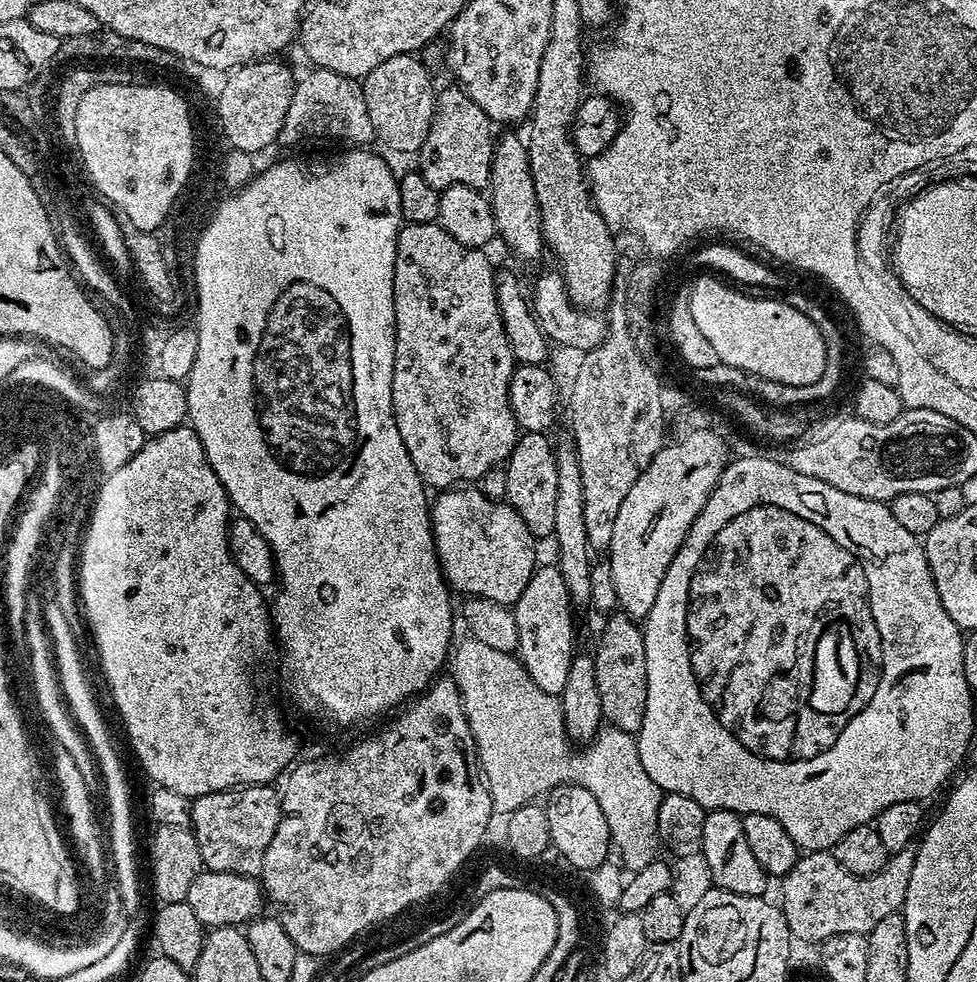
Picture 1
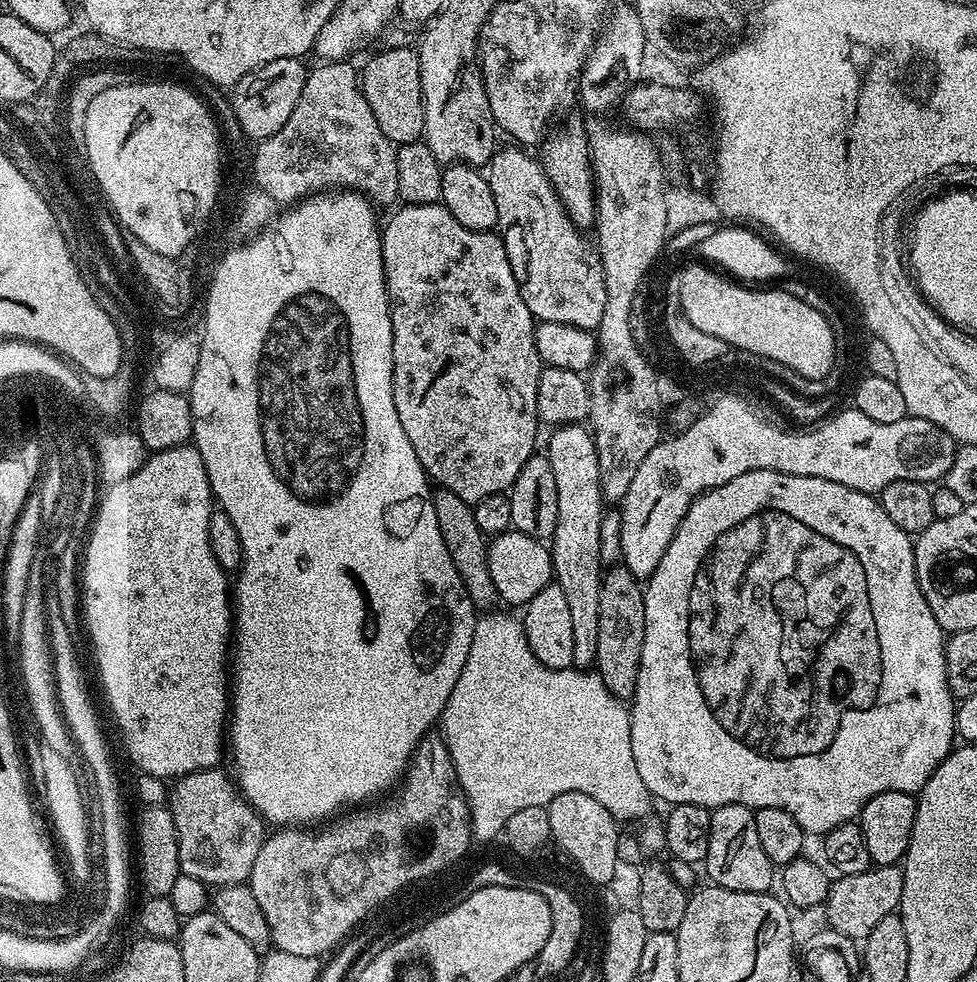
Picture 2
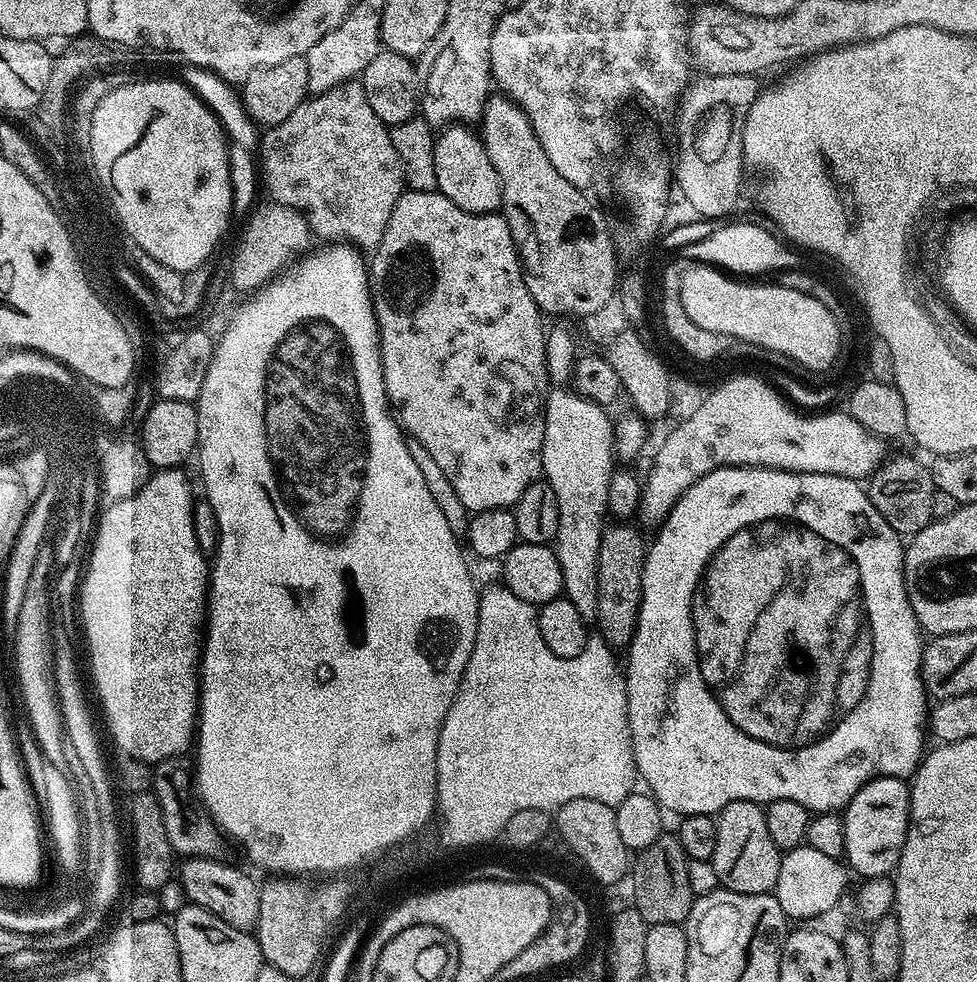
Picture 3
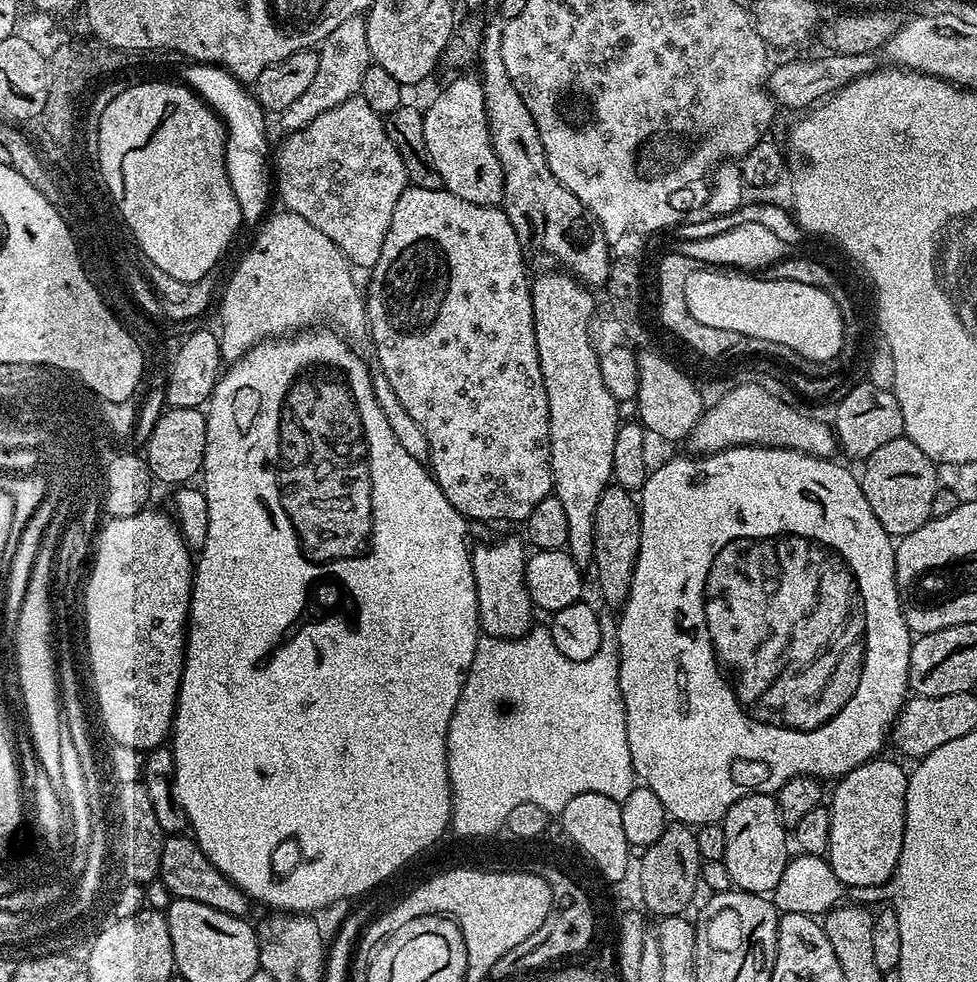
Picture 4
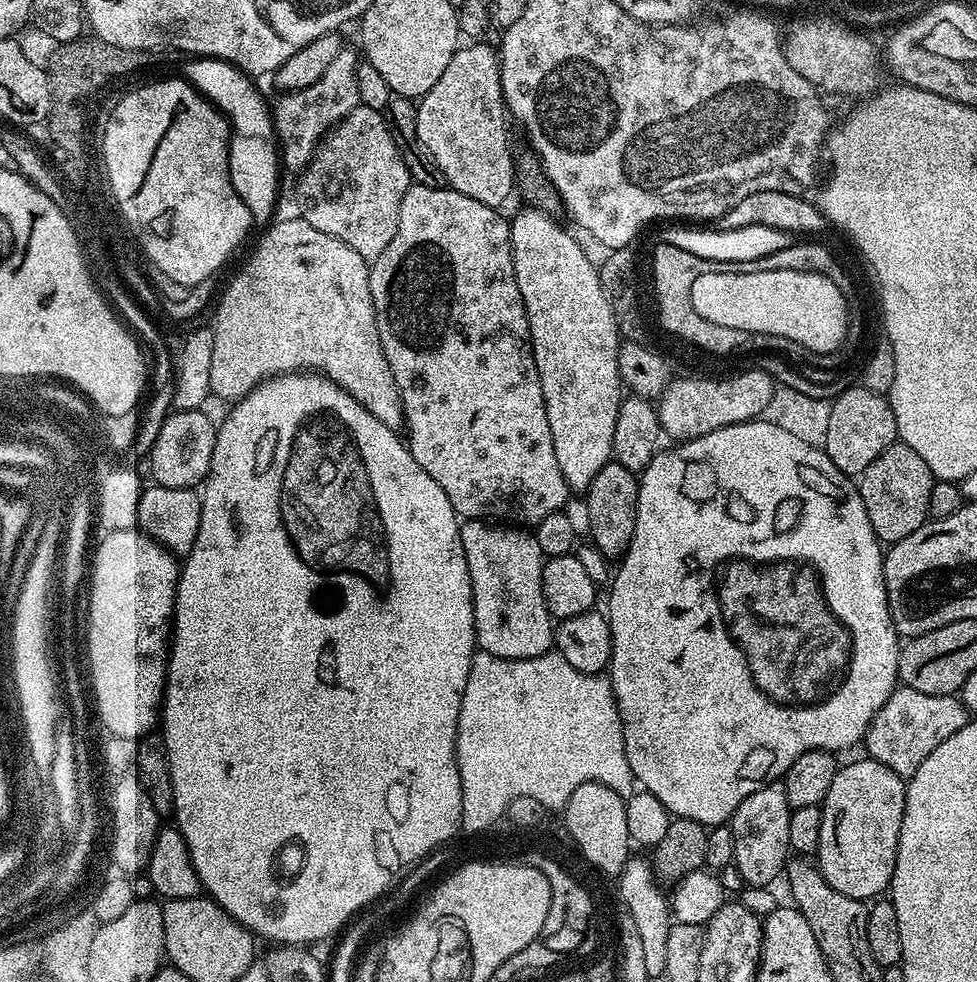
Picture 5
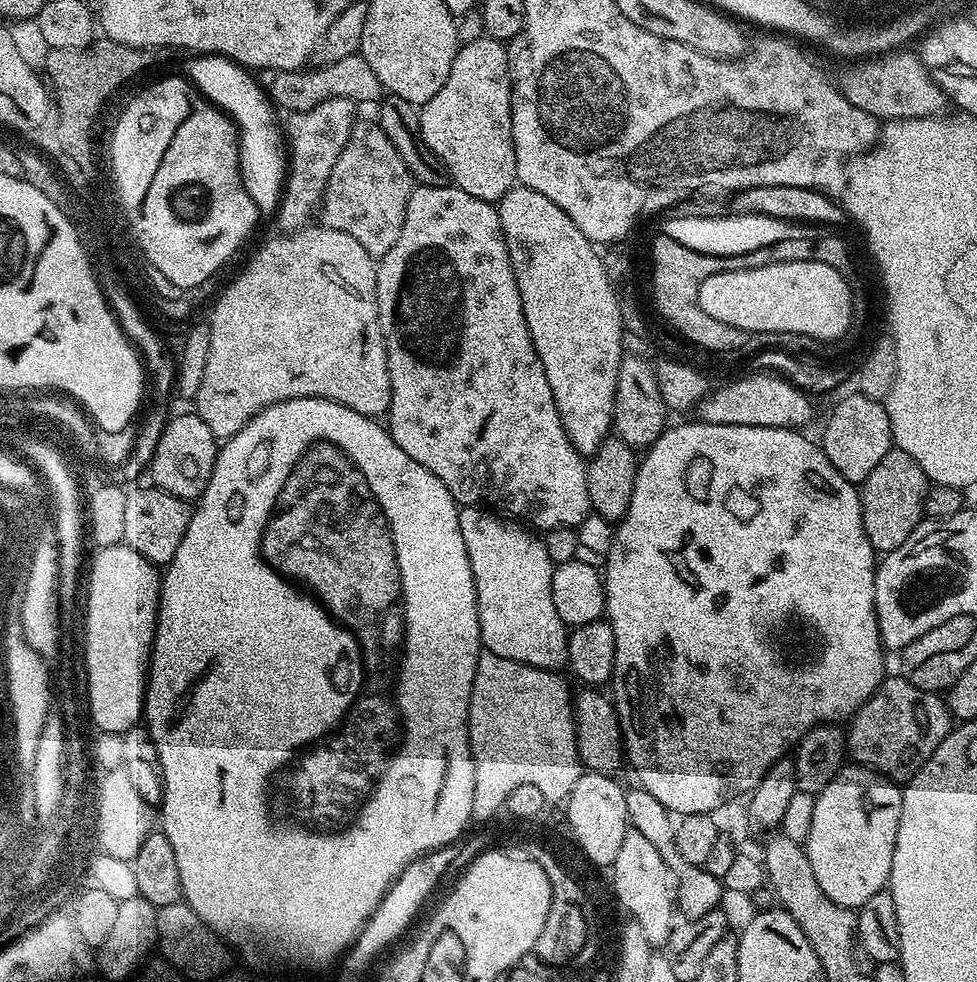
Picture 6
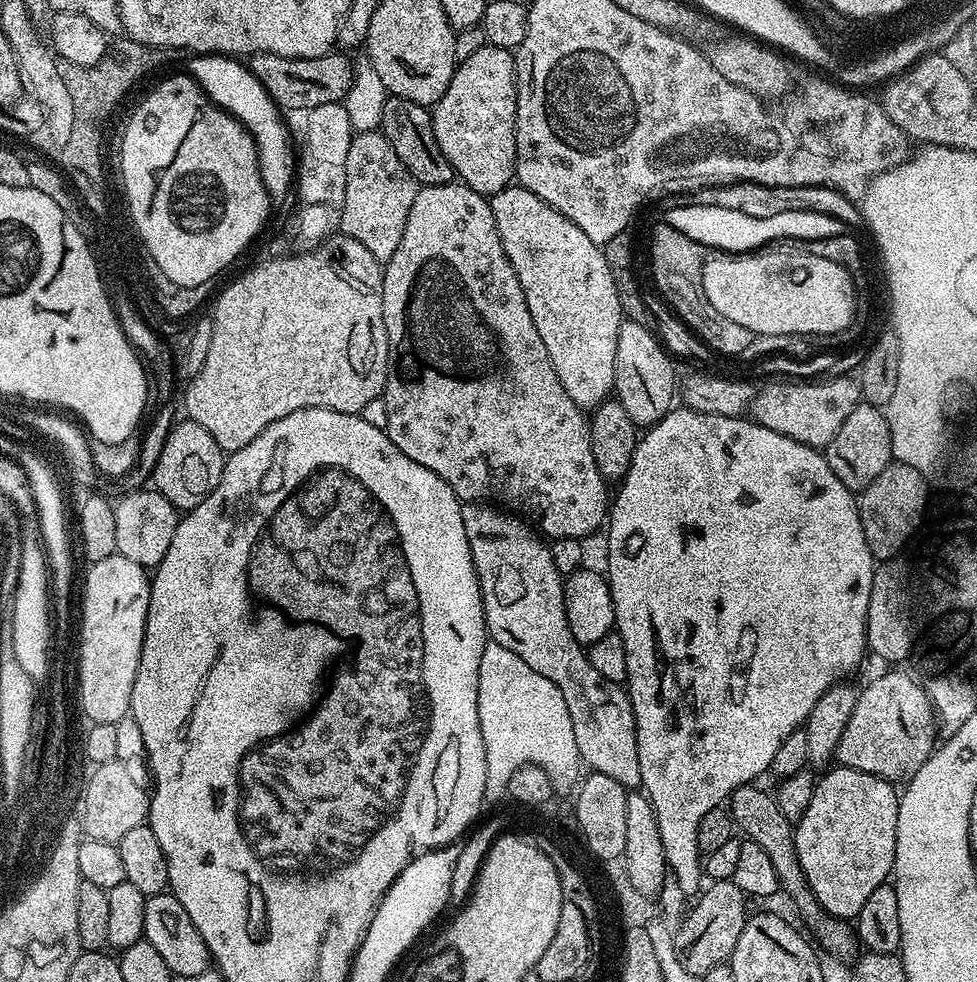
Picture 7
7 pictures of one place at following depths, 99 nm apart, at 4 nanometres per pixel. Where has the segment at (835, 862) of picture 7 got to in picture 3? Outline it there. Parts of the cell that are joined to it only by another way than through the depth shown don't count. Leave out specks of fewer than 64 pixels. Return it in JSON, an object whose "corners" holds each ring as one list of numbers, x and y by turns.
{"corners":[[876,776,866,782,850,798,842,810,844,818,844,855,847,867,860,878,888,876,895,873,896,864,906,842,910,822,909,781,898,776]]}

